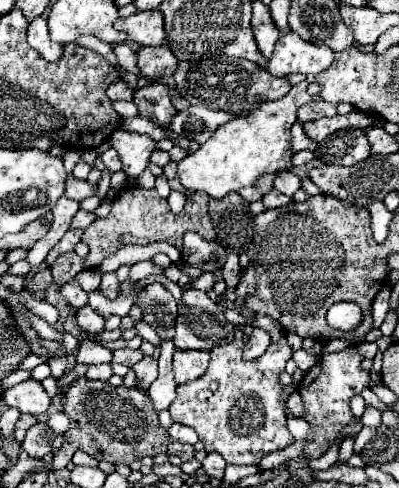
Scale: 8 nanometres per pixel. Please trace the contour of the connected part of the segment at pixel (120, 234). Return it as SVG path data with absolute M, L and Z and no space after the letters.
M128 186L124 188L118 198L112 202L110 214L102 220L94 220L83 232L82 242L90 248L90 254L84 258L84 268L96 268L104 258L112 256L118 248L128 244L146 244L153 242L168 242L182 250L182 236L184 232L194 230L206 240L214 240L216 232L212 228L210 216L208 216L208 196L202 192L194 192L188 196L188 202L180 214L172 214L168 208L168 202L158 196L158 192L144 190L140 186Z

